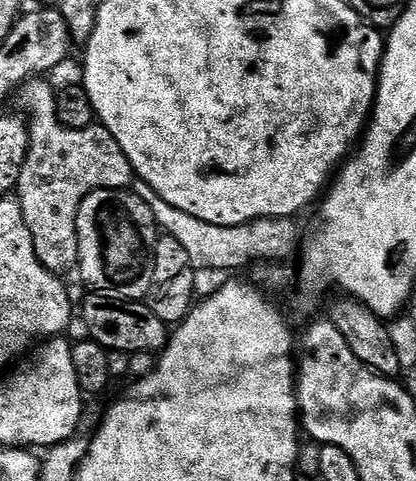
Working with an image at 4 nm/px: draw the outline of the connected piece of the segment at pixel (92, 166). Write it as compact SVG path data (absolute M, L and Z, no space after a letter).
M46 78L28 80L16 93L16 101L18 100L19 106L23 108L19 109L28 117L30 126L30 148L26 152L24 170L18 179L16 199L20 202L20 210L24 214L24 222L32 236L32 246L38 261L55 274L73 273L78 267L76 218L80 210L80 202L84 202L88 194L101 188L129 189L130 180L135 179L135 174L134 167L128 162L124 150L120 150L120 142L112 138L107 128L91 126L84 130L72 130L65 128L58 121L56 88L48 81L49 79Z

